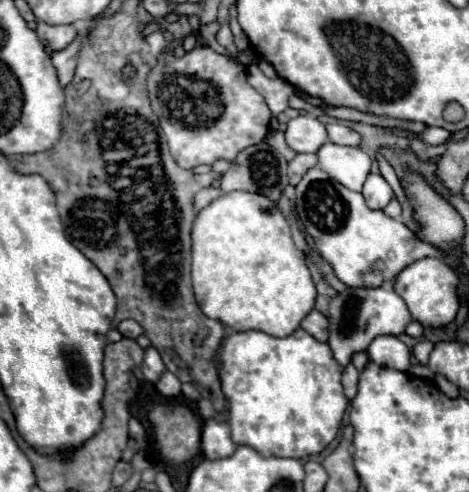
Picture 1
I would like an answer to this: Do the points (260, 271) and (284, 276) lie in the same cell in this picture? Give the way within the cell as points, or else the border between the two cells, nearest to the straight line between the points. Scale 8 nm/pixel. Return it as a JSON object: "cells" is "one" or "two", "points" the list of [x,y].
{"cells":"one","points":[[275,283]]}

